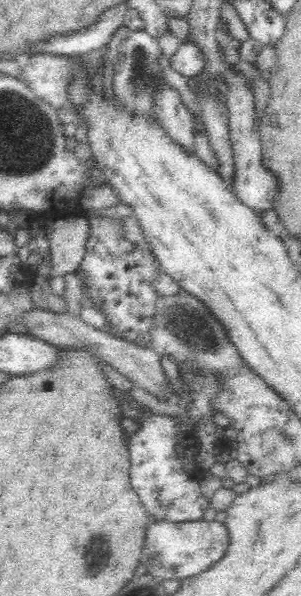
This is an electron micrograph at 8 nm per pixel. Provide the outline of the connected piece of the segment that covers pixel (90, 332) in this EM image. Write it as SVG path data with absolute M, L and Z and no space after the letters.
M38 307L19 314L18 322L27 334L34 338L39 338L52 346L79 346L88 347L92 353L96 354L100 360L116 369L124 378L131 381L134 386L146 390L150 396L160 399L160 402L180 402L172 400L176 398L176 390L172 388L172 382L162 366L162 360L155 350L149 347L142 348L135 345L130 340L125 340L120 336L100 331L95 327L85 323L73 312L54 312Z

